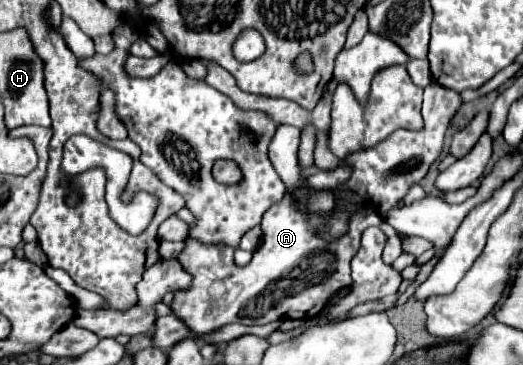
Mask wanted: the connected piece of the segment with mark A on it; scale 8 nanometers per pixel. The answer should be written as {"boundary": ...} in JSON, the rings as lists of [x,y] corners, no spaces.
{"boundary":[[[280,125],[270,141],[268,157],[280,179],[286,183],[288,193],[280,203],[272,205],[264,213],[262,245],[254,251],[254,257],[248,265],[236,265],[233,261],[232,247],[196,243],[196,239],[188,239],[184,251],[178,255],[178,261],[184,265],[188,273],[194,275],[194,281],[190,289],[174,293],[172,309],[174,315],[178,315],[194,333],[206,335],[226,323],[264,325],[274,319],[316,317],[340,289],[350,287],[350,261],[360,249],[362,231],[366,231],[368,227],[376,225],[384,229],[387,242],[382,259],[385,263],[394,263],[402,253],[402,243],[396,231],[386,231],[388,225],[372,207],[360,209],[352,217],[348,235],[340,237],[334,243],[326,243],[310,231],[306,219],[302,217],[302,209],[298,209],[296,203],[292,203],[292,193],[298,187],[308,187],[298,167],[298,143],[300,129],[290,125]]]}

